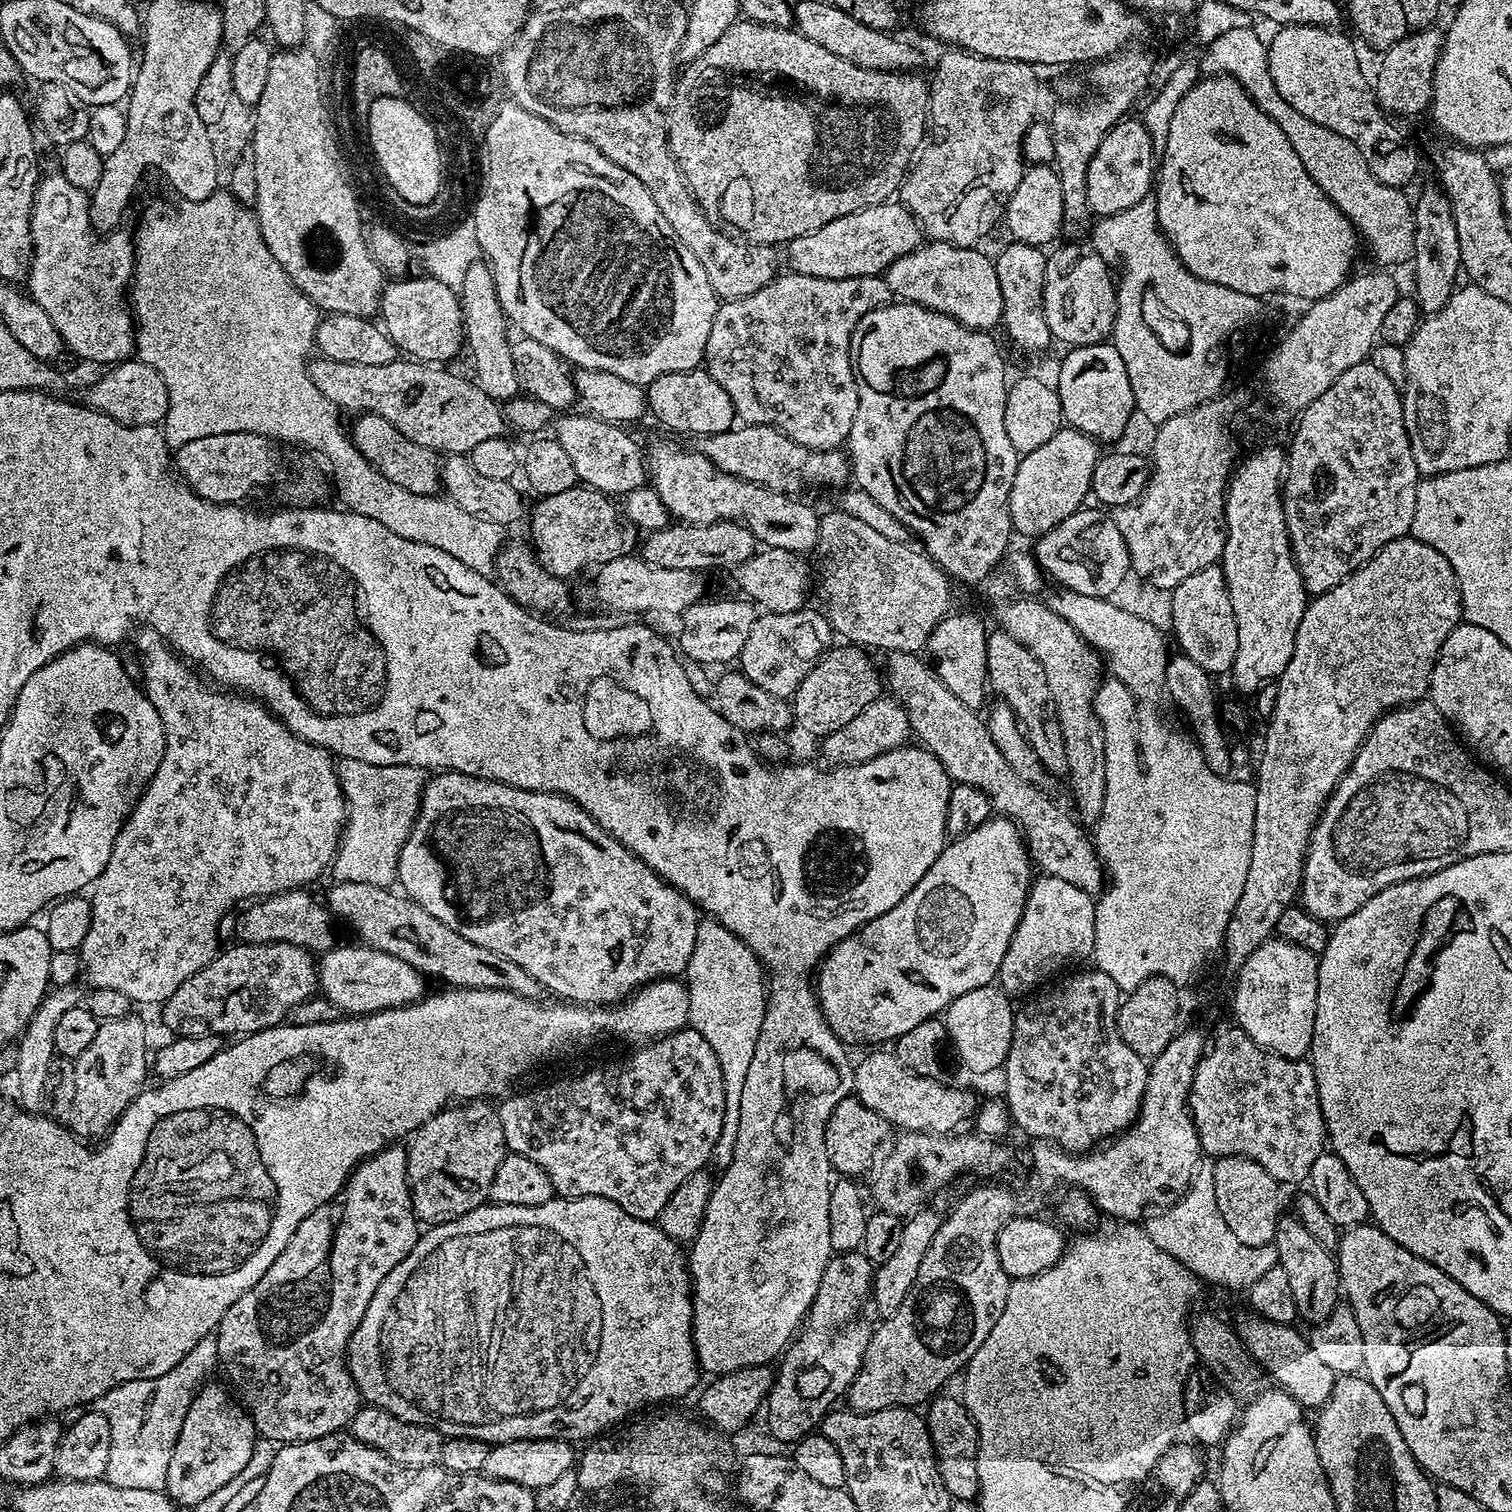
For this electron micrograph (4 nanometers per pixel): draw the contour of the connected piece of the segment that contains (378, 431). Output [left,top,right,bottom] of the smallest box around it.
[350,414,442,496]

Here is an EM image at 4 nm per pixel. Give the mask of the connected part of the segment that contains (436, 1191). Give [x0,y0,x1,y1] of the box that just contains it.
[406,1098,506,1225]

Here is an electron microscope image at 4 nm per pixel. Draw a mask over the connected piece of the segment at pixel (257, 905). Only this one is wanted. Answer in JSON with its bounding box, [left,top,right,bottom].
[236,890,334,954]

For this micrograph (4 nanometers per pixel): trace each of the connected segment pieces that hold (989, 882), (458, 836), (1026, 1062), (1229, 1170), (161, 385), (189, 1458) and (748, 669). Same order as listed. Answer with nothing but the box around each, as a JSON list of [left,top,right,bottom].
[[818,818,1034,1042],[396,770,700,1006],[1002,970,1150,1154],[1214,1156,1282,1246],[78,359,174,425],[166,1383,258,1506],[742,606,833,698]]

